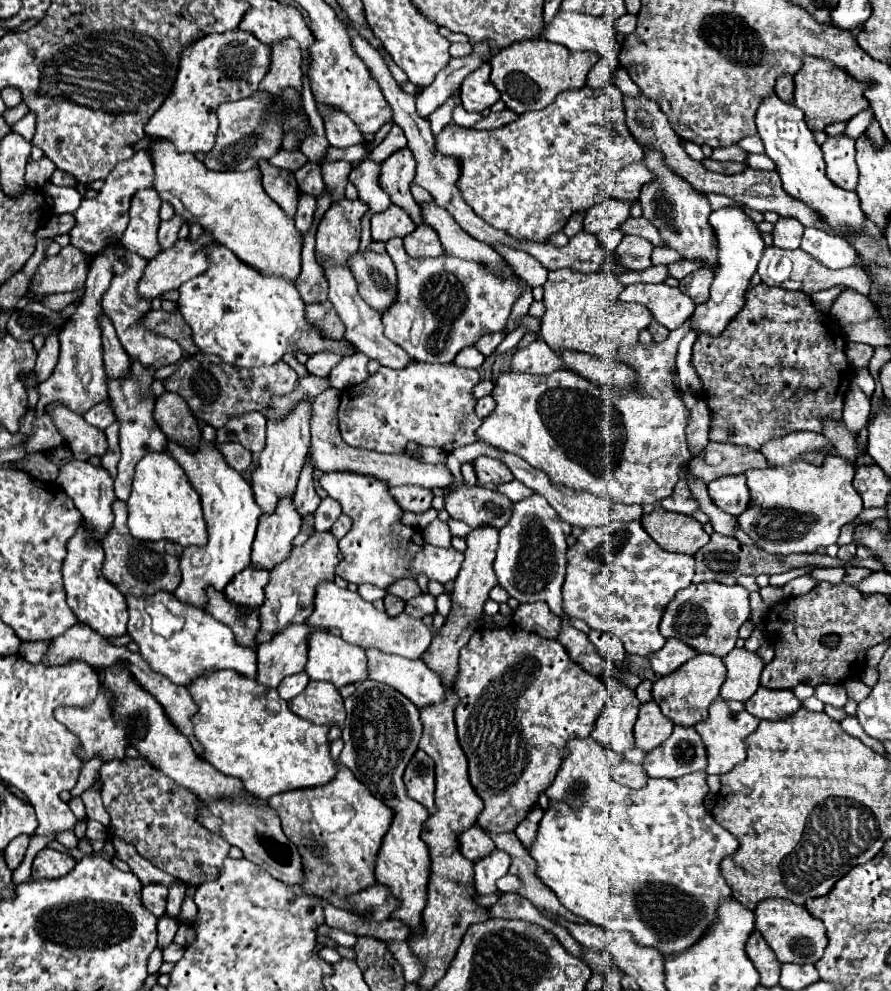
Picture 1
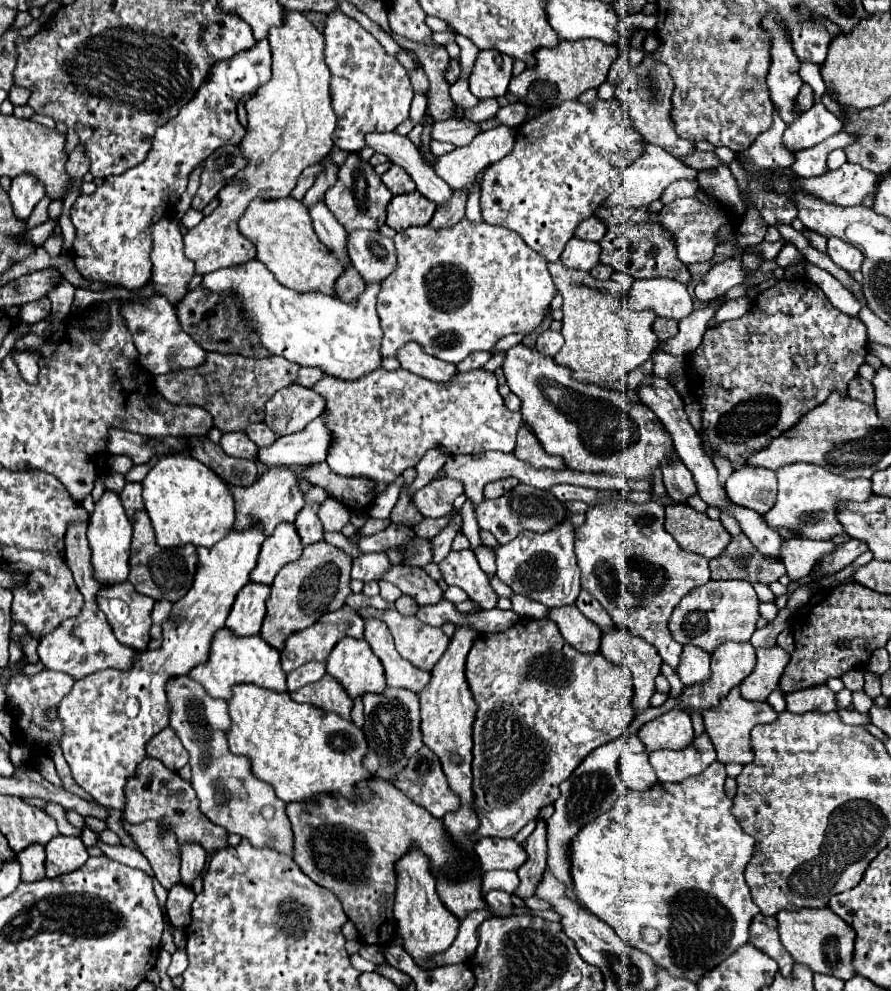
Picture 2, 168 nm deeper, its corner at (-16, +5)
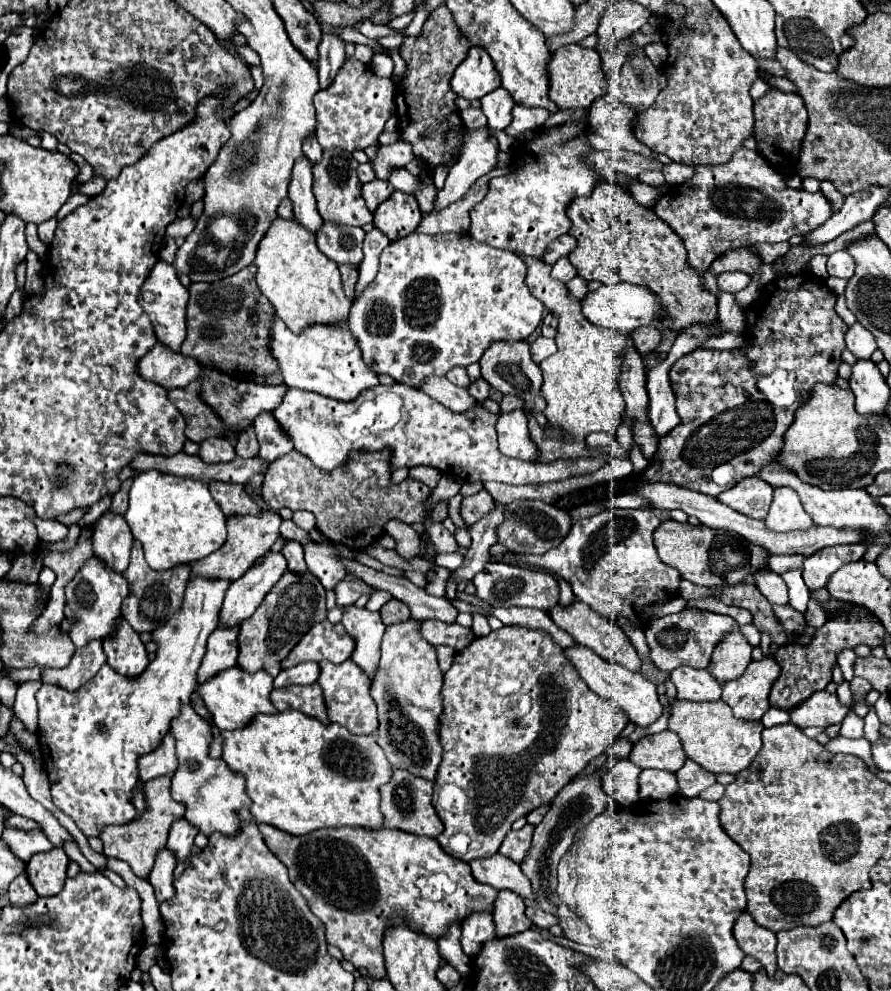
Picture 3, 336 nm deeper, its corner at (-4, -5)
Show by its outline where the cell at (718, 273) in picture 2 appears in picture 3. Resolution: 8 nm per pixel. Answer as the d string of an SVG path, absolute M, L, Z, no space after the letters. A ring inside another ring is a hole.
M732 271L732 273L722 273L718 277L718 289L728 291L728 293L738 293L744 287L748 287L748 283L752 281L752 277L748 273L742 271Z

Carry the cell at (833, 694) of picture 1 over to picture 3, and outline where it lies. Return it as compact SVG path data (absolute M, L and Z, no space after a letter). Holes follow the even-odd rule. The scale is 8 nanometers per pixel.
M850 711L840 727L840 735L848 737L848 739L860 739L860 737L864 737L862 729L864 729L864 721L854 711Z

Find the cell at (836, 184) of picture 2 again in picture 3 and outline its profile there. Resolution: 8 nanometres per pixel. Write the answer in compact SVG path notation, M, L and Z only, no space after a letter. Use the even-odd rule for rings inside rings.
M740 147L724 165L698 165L686 183L670 187L656 201L654 213L682 237L688 249L688 265L700 271L728 249L750 247L756 243L780 243L794 235L808 235L832 215L830 201L822 193L808 193L788 187L784 179L756 151L746 147Z

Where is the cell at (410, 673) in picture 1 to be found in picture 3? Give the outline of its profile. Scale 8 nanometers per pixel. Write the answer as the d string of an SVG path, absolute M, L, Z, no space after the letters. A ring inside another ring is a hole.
M356 605L344 607L342 625L354 637L354 663L364 669L368 675L376 673L376 665L380 659L380 641L384 635L384 623L380 613L372 613L368 609L358 609Z

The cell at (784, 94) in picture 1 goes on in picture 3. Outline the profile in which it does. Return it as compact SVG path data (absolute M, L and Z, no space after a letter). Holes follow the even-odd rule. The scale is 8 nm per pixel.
M770 87L764 97L754 101L754 139L758 153L766 159L766 163L780 173L792 173L794 163L800 157L800 141L806 135L808 115L804 101L796 93L784 93L776 87Z

